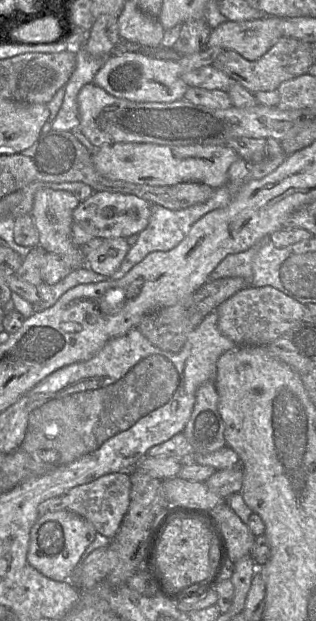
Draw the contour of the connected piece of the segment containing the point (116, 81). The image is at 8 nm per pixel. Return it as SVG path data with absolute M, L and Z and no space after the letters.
M207 47L205 50L182 56L178 60L157 59L145 52L126 52L111 55L96 73L93 83L117 98L134 102L173 102L184 98L189 86L182 80L182 74L204 66L212 65L224 49Z

